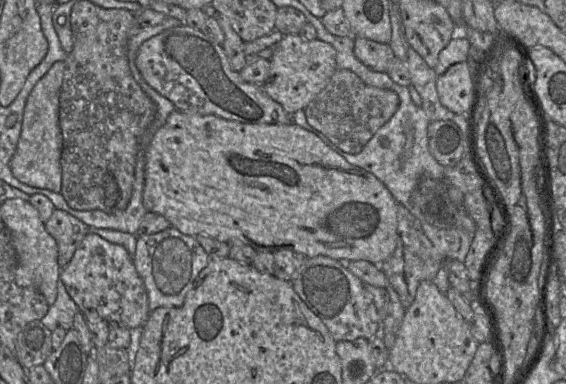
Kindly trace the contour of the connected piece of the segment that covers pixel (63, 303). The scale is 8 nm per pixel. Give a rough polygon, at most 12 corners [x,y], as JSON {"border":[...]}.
{"border":[[59,279],[57,299],[41,319],[52,332],[73,329],[78,306]]}

